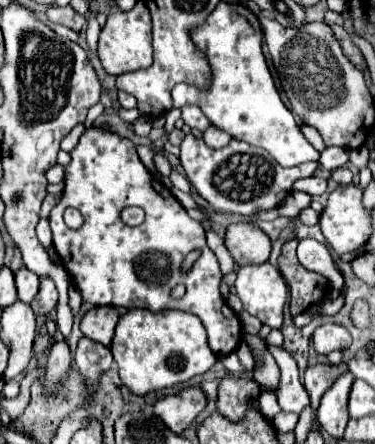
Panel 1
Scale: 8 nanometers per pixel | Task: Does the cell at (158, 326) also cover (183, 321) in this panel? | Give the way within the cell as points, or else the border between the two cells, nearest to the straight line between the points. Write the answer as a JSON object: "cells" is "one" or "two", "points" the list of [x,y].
{"cells":"one","points":[[169,321]]}

